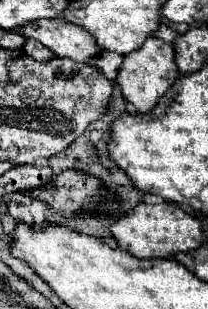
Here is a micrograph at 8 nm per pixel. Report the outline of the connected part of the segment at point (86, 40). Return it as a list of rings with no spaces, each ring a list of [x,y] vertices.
[[[36,19],[28,25],[18,27],[18,33],[26,39],[36,39],[58,57],[68,57],[76,63],[86,63],[90,57],[100,53],[94,45],[94,37],[86,35],[82,27],[68,23],[66,19]]]

